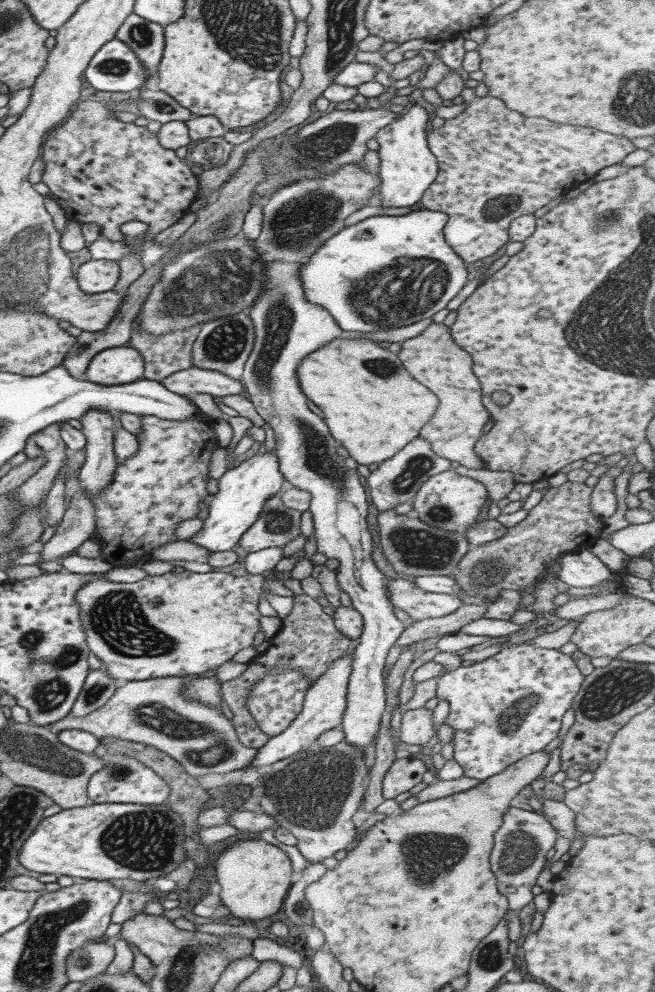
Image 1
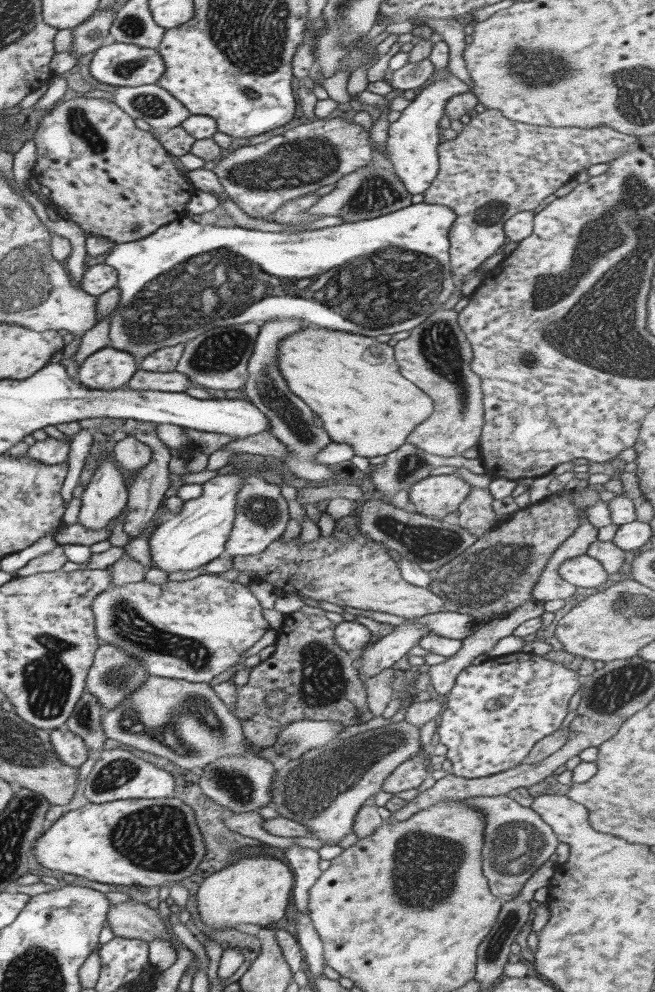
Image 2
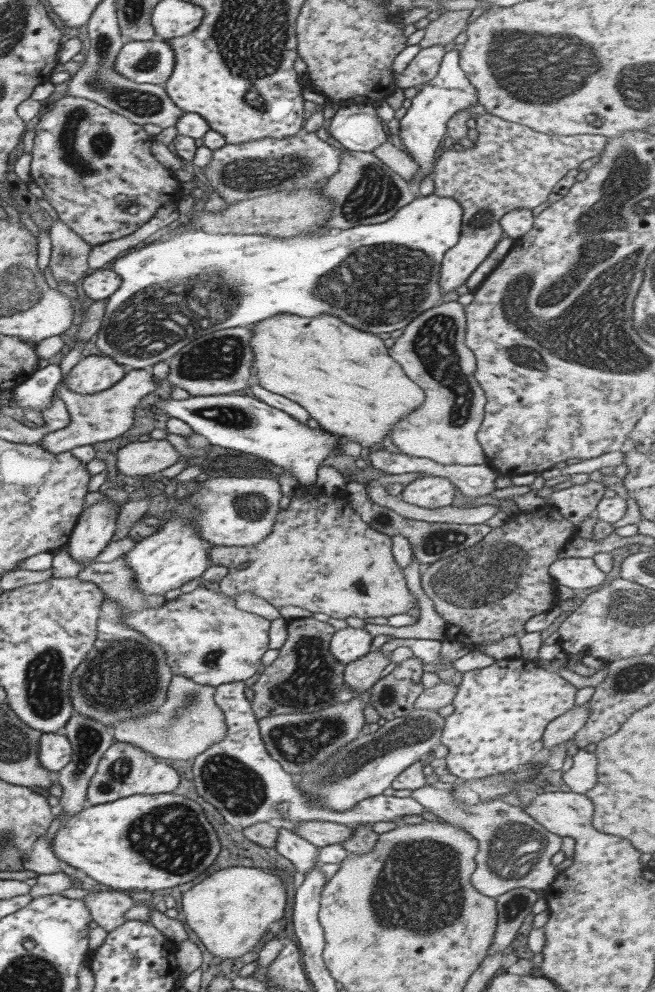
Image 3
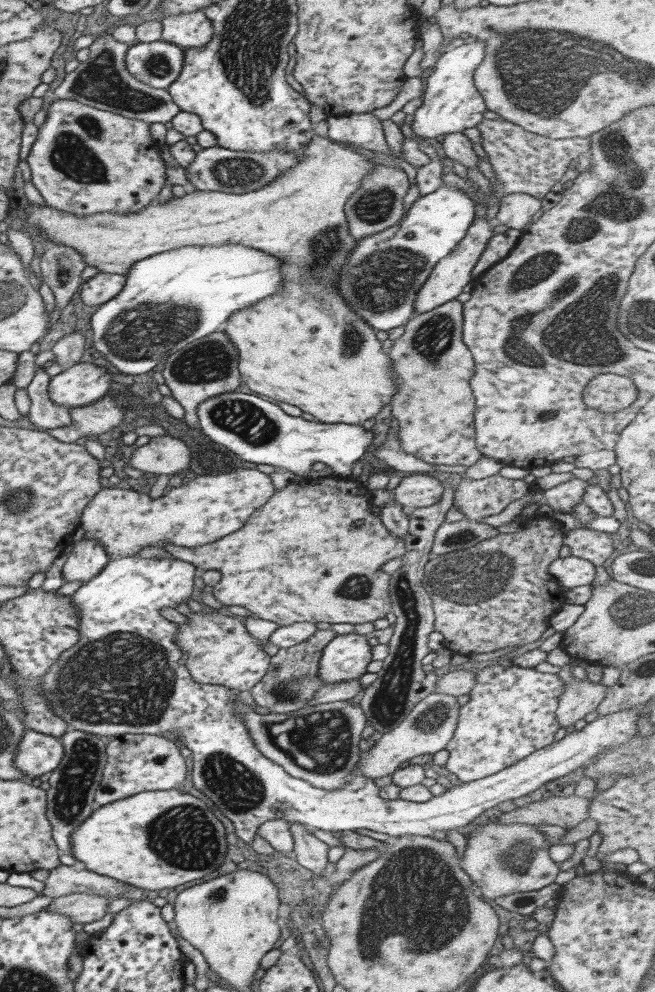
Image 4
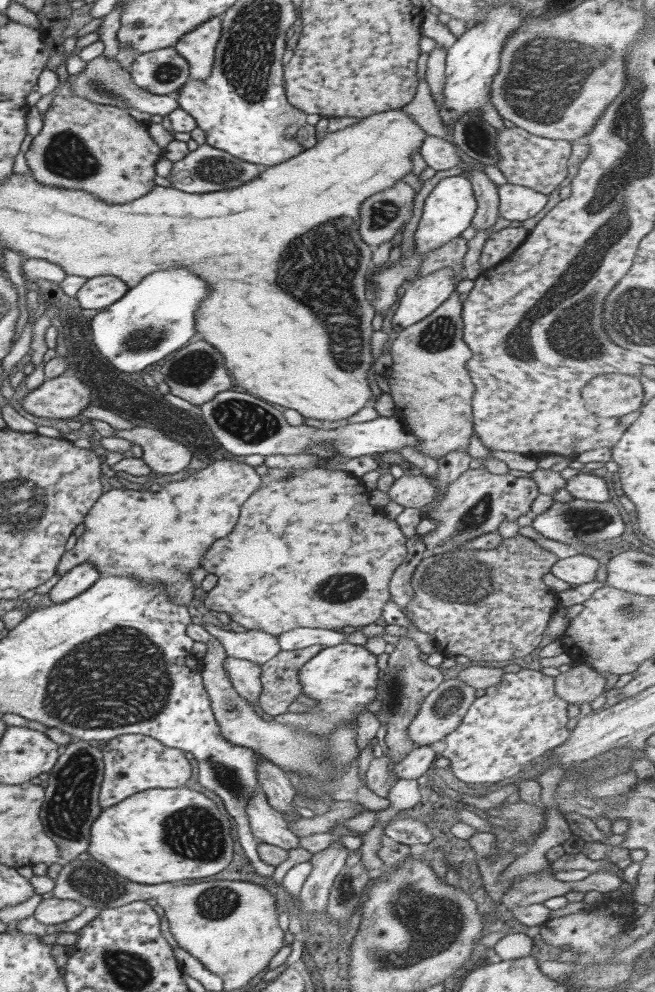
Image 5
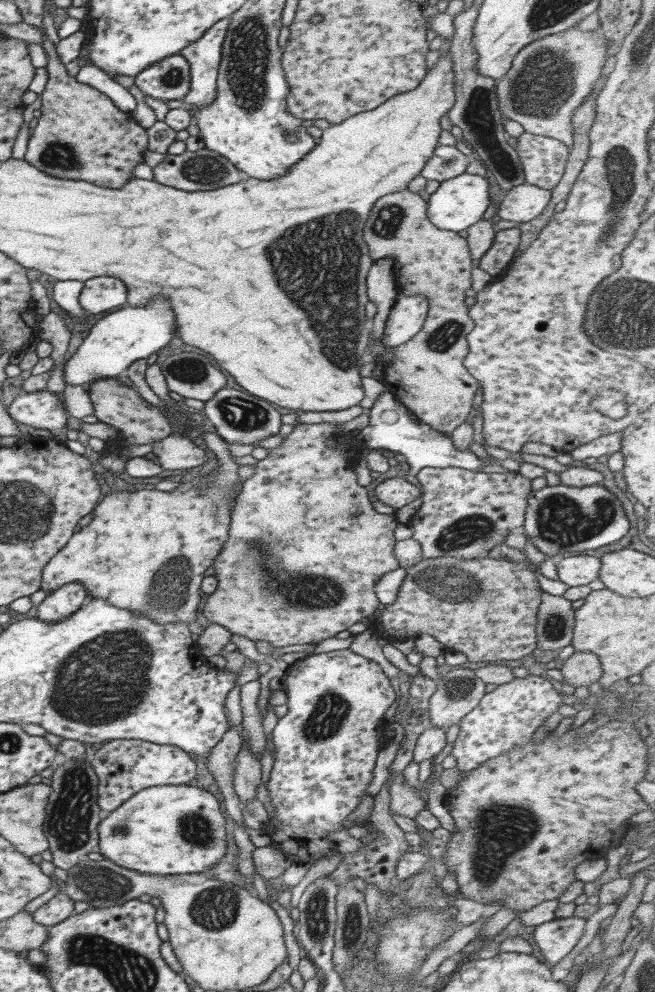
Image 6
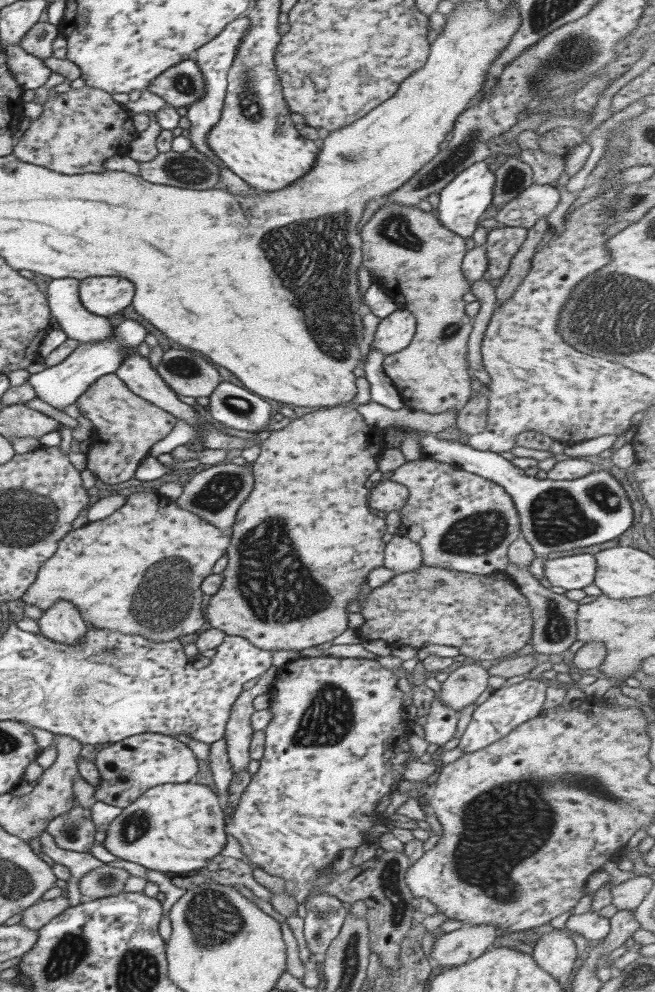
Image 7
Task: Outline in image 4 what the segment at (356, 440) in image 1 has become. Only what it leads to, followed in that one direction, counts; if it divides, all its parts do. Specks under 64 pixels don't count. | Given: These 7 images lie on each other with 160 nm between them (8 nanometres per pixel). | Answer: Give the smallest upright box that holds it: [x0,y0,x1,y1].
[24,133,396,424]

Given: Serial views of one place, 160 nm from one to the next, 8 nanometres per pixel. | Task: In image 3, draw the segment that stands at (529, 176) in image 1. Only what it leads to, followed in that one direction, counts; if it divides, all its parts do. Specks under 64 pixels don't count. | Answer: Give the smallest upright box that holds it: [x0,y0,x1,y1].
[433,113,607,294]

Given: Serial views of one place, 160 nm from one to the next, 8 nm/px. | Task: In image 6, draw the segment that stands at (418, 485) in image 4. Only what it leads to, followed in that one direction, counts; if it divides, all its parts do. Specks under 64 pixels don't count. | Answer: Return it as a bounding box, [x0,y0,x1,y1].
[373,476,419,508]

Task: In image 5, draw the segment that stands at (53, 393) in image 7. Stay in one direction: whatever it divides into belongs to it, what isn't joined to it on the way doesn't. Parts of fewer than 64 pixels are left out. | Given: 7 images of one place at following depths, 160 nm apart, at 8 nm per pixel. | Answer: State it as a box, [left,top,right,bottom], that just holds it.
[90,268,207,374]

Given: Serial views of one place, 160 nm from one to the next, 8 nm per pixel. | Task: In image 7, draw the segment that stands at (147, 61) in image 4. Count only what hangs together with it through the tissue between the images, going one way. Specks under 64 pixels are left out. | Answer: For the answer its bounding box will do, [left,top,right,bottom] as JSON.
[145,59,205,109]

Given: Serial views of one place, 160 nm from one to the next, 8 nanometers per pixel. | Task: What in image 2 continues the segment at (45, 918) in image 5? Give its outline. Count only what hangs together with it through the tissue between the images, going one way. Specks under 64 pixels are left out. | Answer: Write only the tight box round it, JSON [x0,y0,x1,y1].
[105,899,175,950]

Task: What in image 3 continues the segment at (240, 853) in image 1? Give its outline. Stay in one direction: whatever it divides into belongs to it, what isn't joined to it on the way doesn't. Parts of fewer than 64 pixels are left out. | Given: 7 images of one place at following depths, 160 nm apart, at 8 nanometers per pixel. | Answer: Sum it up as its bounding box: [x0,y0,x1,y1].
[181,866,286,960]

